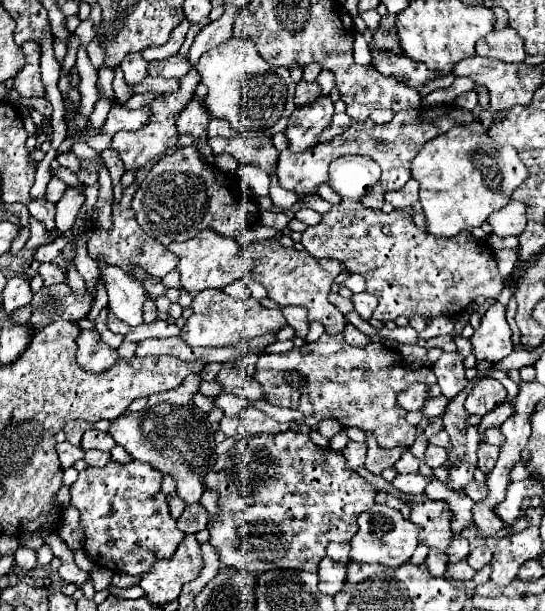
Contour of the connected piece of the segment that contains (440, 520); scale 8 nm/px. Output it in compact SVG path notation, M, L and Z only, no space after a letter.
M445 501L419 503L411 509L411 521L421 527L419 543L429 549L445 551L451 543L451 507Z

